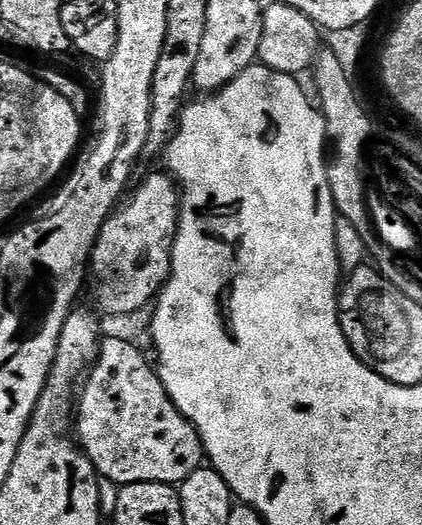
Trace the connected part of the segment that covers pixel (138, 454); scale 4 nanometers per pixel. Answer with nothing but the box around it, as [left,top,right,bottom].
[74,337,206,487]

